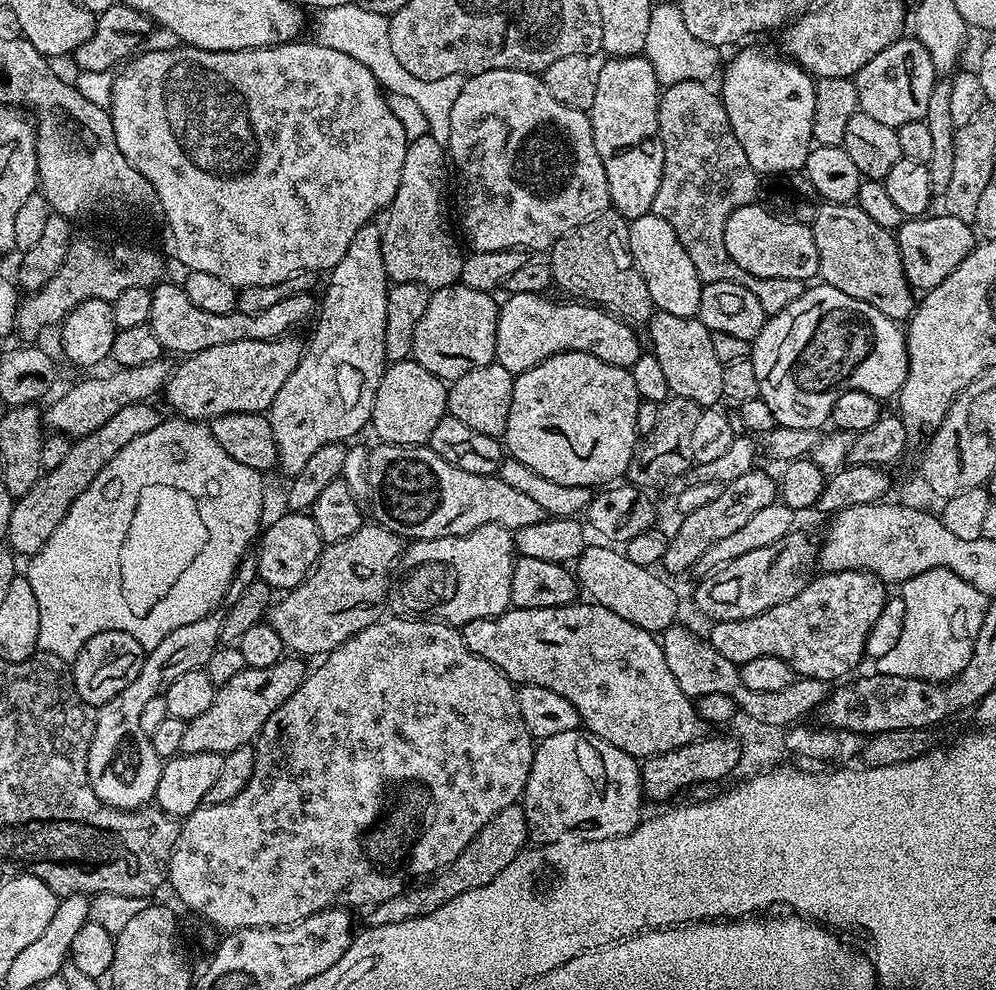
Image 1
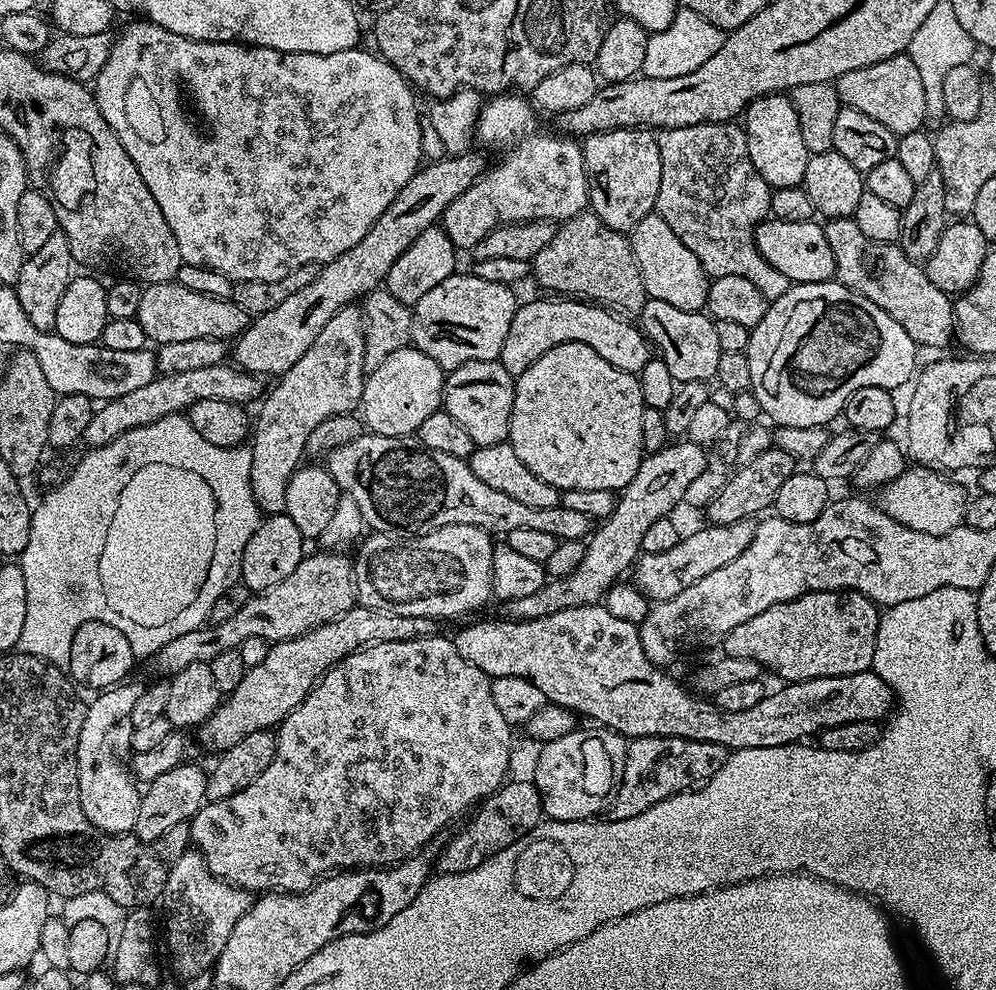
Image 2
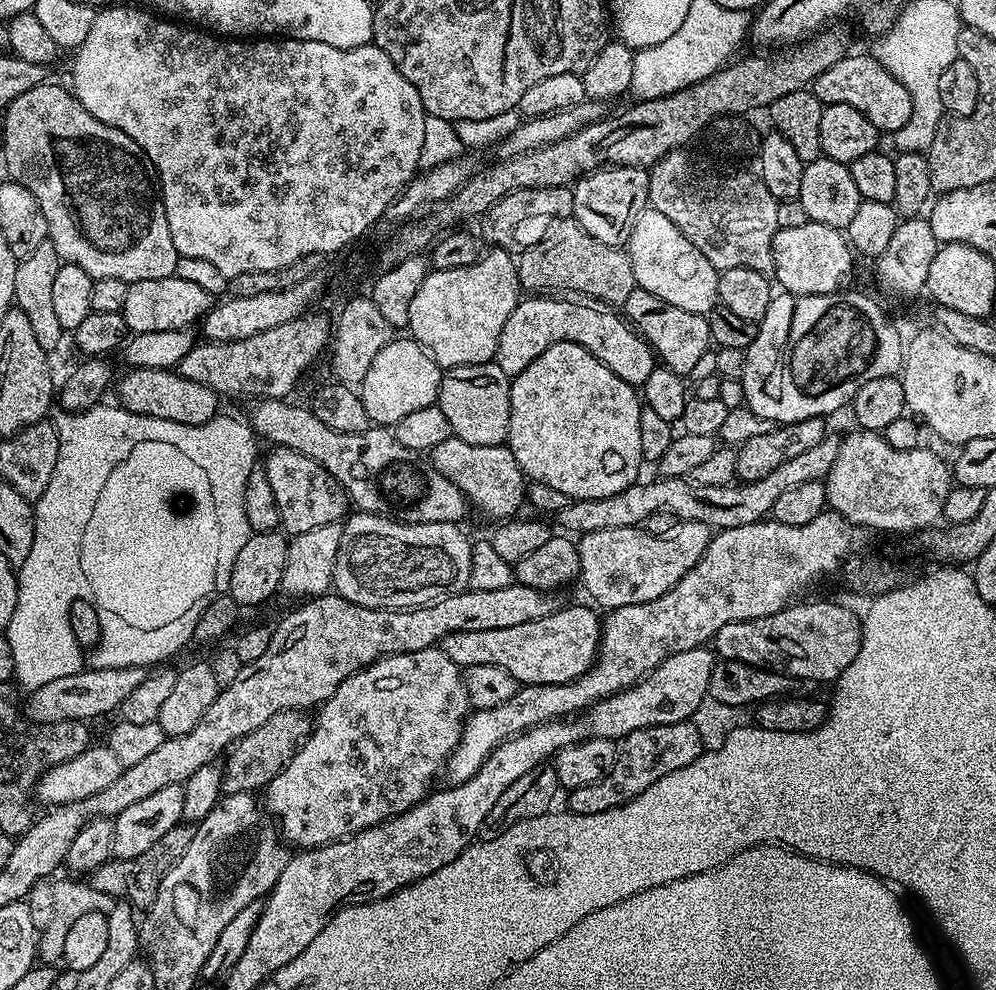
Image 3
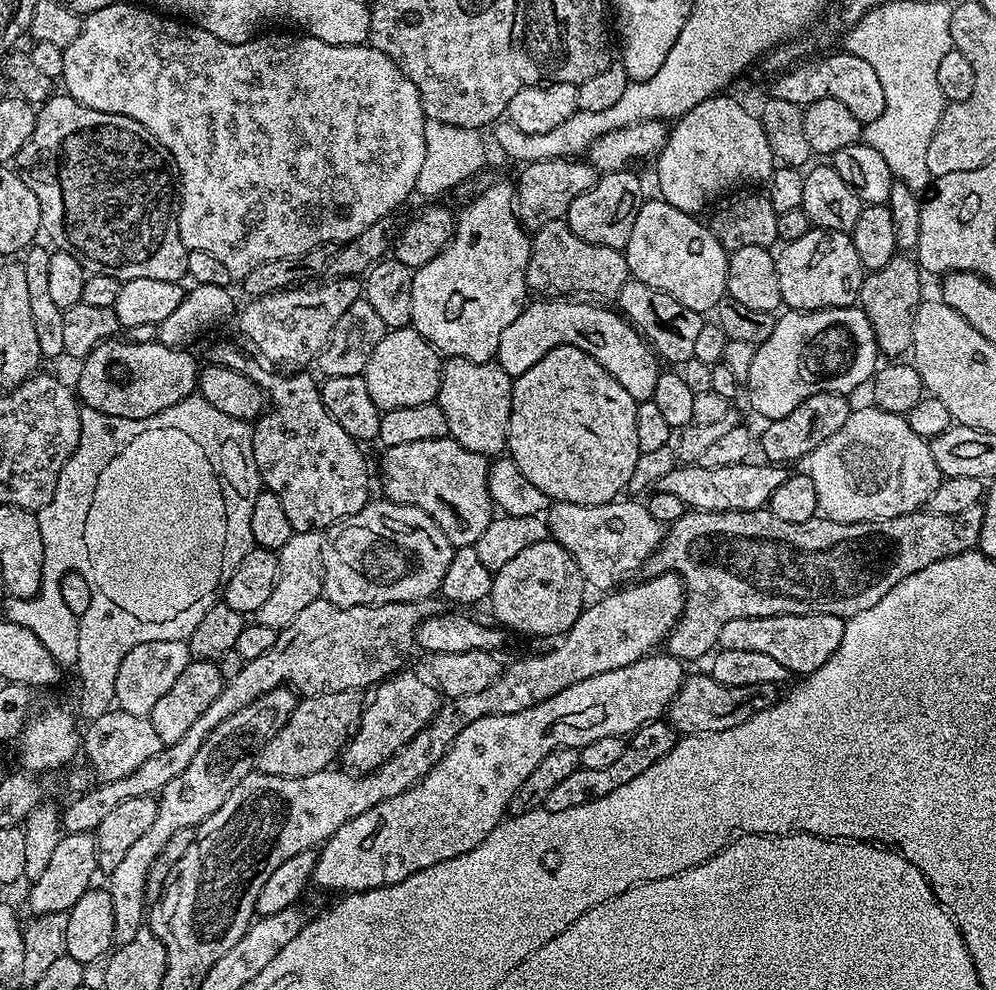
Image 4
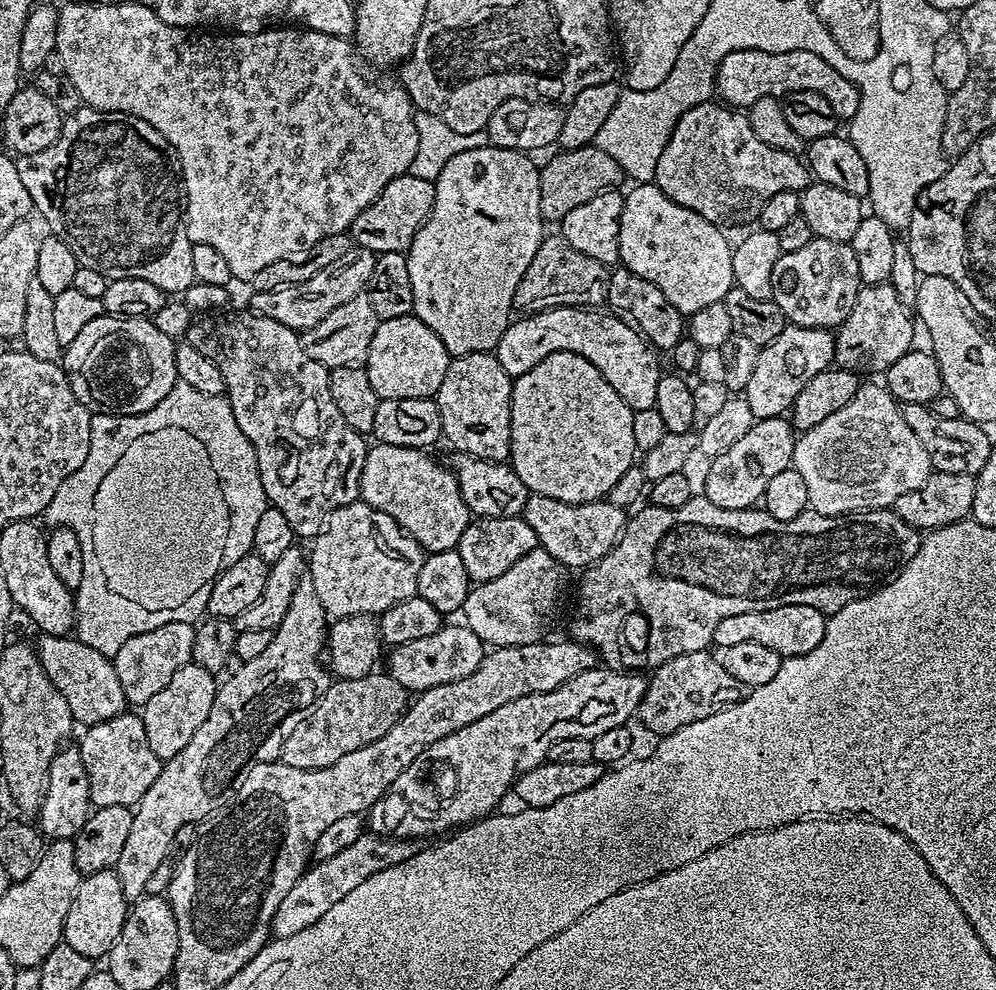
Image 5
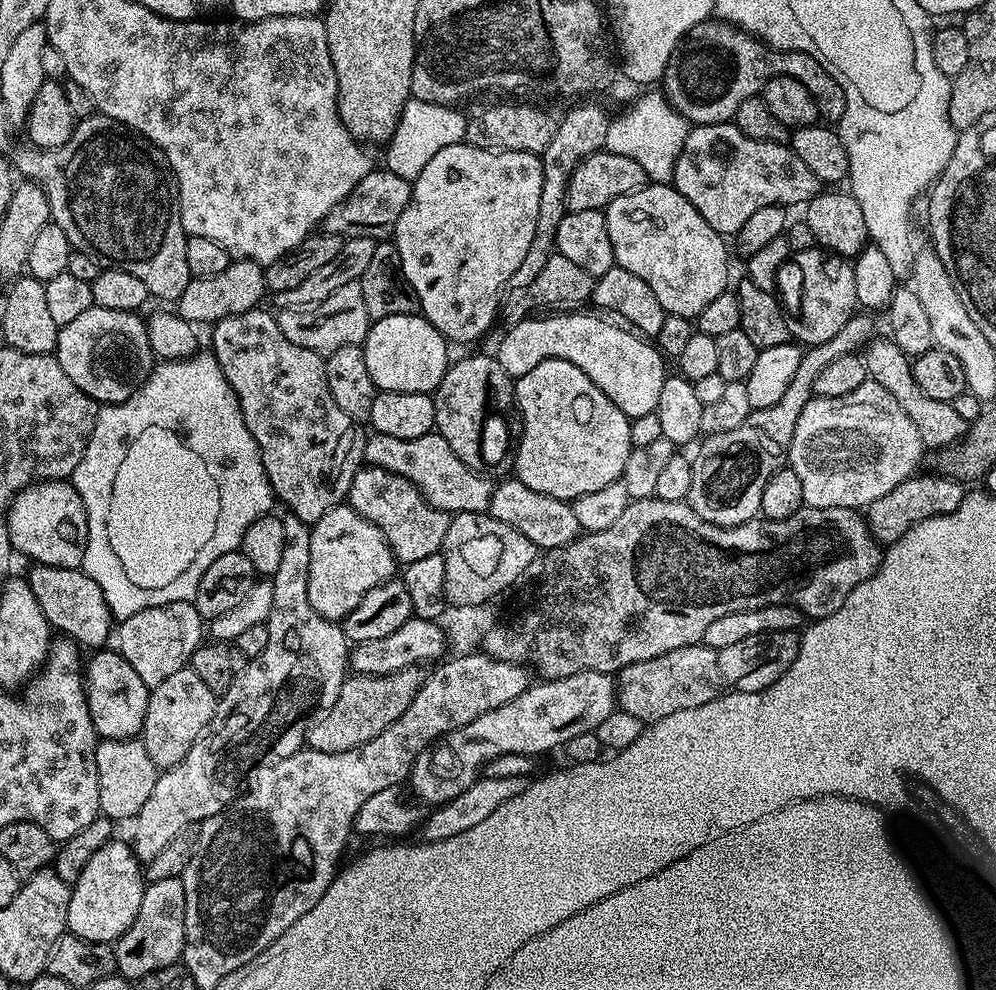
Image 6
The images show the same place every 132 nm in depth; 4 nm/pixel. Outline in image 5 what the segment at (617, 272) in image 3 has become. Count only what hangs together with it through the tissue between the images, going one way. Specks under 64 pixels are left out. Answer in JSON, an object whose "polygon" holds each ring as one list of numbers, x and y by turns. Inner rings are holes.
{"polygon":[[559,234,545,235,538,246,538,254,526,266,518,290,514,290,513,309,520,314,544,312,547,308,587,308,595,309,603,305,608,298,612,273,609,265,589,258,570,246]]}

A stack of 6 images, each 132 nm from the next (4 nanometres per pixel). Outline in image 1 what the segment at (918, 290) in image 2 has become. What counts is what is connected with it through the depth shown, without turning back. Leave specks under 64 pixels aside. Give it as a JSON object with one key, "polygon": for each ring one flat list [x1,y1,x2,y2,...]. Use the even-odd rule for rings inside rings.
{"polygon":[[821,203,810,226,814,246,818,246,819,279,825,284,867,302,874,310,882,310,886,318,897,322,907,321,914,311,913,289,902,270,896,237,889,229,878,226,856,203]]}

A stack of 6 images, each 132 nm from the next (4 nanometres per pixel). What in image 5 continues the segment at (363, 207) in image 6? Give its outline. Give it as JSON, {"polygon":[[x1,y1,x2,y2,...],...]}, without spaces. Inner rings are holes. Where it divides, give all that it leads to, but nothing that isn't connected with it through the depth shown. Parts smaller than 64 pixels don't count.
{"polygon":[[409,174,394,178,386,182,382,194,354,218,350,235,359,247,370,250,374,253,382,252,403,252,407,253,408,247,414,240,414,234,432,215,434,204,434,190,436,189,433,181,426,178,416,178]]}

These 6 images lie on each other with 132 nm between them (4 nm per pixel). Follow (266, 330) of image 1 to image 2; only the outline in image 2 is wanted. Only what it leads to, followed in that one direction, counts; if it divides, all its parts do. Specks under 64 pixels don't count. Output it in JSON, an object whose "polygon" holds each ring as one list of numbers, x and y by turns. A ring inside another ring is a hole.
{"polygon":[[178,283,149,284,142,291,142,302,138,302,138,314,135,320,148,335,153,345,166,342,182,342,189,338,235,338,248,327,250,317,231,298,210,298,210,294,198,294,195,290,186,290]]}

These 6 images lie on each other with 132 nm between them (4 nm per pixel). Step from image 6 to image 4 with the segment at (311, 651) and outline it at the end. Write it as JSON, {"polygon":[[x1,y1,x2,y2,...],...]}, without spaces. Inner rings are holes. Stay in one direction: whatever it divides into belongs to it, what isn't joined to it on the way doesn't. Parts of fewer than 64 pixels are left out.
{"polygon":[[288,686,263,692,257,700,242,706,242,710,230,714,224,722,218,722,202,746,198,746,198,752,194,758,190,758,186,770,182,770,178,778,170,778,170,782,166,782,156,800,154,824,147,828,142,838,138,838,138,842,134,842,134,846,130,846,122,862,106,876,106,890,110,894,110,902,114,902,113,945,130,942,130,938,134,938,134,934,145,927,144,891,147,875,166,842,178,830,186,827,195,829,197,824,210,818,210,814,214,814,214,810,218,810,226,798,230,798,230,790,234,790,234,786,238,786,238,782,242,782,242,778,246,778,255,769,256,755,262,746,266,746,266,742,270,742,270,738,274,738,274,734,278,734,278,730,282,730,297,703,297,693]]}

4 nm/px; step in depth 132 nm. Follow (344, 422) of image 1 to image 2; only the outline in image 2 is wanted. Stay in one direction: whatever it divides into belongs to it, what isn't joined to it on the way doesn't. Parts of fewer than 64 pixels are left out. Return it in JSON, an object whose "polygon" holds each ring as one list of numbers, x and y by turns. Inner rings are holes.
{"polygon":[[356,306,343,308,326,326,322,326,322,334,314,338,314,346,290,366,284,375,271,385,270,391,259,401,260,413,254,416,254,427,250,432,250,490,254,494,254,502,261,513,269,516,279,516,283,513,286,498,286,486,297,468,305,459,306,438,310,438,310,430,324,422,326,418,334,418,338,414,352,412,359,405,364,393,364,318,361,309]]}

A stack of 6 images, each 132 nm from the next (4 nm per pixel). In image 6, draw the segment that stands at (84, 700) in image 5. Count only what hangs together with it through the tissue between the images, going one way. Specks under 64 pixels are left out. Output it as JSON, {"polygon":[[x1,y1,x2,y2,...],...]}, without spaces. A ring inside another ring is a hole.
{"polygon":[[96,650,87,657,84,673,84,693,88,699,90,718,97,737,105,740,130,740,139,737,146,722,149,688,138,678,134,666,126,662,119,651]]}

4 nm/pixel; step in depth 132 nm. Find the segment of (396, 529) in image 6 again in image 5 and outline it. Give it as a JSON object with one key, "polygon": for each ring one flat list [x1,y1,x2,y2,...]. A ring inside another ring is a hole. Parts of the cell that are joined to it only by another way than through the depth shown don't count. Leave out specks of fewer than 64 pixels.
{"polygon":[[379,442,369,447,360,479,360,500,374,510,382,510,382,514,390,514,398,526,406,534,414,537,425,553,450,552,459,545,466,526,474,517,462,498,462,490,458,490,458,478,447,463,439,464,434,457,422,448,406,446,390,446]]}

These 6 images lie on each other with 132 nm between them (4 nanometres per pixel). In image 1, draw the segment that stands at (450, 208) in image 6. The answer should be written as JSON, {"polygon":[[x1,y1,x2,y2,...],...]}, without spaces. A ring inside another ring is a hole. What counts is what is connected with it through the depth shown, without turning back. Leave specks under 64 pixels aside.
{"polygon":[[459,282,435,289,429,295,426,314,414,330,411,359,417,360,430,374,451,382,470,374,478,366,493,363,496,358,496,327,500,310,491,292,470,290]]}

